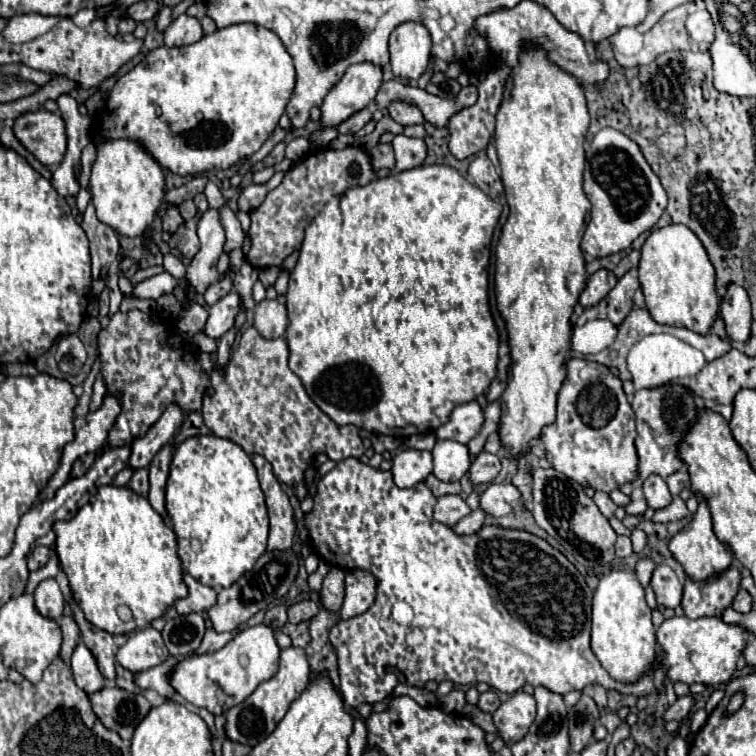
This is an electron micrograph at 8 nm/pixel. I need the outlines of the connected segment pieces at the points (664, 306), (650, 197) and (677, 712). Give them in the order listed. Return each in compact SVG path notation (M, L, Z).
M683 224L657 228L645 240L639 262L639 282L649 314L659 324L683 326L697 334L709 334L717 314L719 298L715 290L715 270L699 238Z
M603 128L593 136L587 148L583 188L591 202L591 220L583 234L581 248L593 258L627 250L639 234L657 224L667 206L667 194L639 146L613 128Z
M687 694L687 696L677 696L677 700L673 702L673 706L669 706L669 708L667 708L667 712L665 712L665 722L685 718L685 716L689 714L689 710L693 708L693 704L695 704L693 694Z

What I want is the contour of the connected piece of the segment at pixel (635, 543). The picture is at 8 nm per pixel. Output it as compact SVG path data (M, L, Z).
M634 529L631 533L631 542L634 553L639 554L647 546L647 536L640 529Z

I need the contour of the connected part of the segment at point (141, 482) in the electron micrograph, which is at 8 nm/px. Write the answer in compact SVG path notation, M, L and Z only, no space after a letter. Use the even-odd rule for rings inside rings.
M139 468L139 470L133 472L133 478L129 482L129 488L133 492L137 492L139 496L147 498L147 494L149 494L149 478L147 478L147 470L145 468Z

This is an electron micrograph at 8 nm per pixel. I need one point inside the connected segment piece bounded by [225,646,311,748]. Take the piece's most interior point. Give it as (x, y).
(250, 722)

